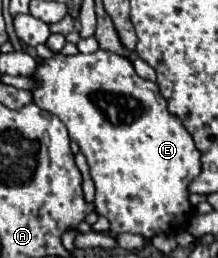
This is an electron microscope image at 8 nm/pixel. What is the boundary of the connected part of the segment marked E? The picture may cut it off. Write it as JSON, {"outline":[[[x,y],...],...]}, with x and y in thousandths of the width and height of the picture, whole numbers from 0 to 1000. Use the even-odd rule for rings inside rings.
{"outline":[[[440,194],[422,209],[358,202],[339,217],[248,209],[174,240],[147,302],[165,318],[165,341],[147,341],[165,411],[266,450],[303,481],[321,535],[394,605],[413,690],[440,721],[431,822],[495,845],[514,907],[606,899],[697,922],[725,899],[817,907],[853,891],[881,829],[881,798],[862,783],[862,713],[927,659],[917,589],[899,581],[890,543],[835,473],[771,434],[771,403],[706,318],[642,302],[587,225],[486,194]]]}

